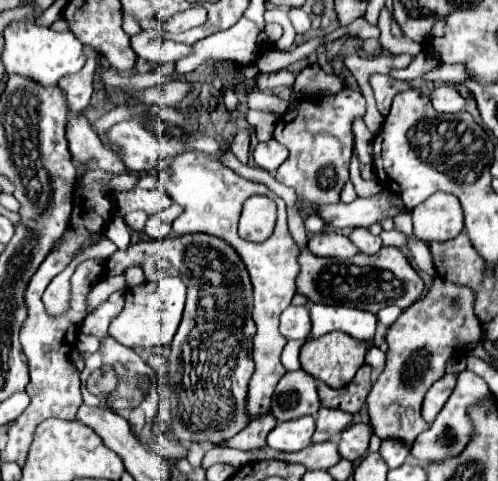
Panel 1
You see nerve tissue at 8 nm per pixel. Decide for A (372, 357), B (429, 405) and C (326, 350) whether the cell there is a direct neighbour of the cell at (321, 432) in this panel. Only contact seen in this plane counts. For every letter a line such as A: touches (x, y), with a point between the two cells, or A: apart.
A: apart
B: apart
C: apart

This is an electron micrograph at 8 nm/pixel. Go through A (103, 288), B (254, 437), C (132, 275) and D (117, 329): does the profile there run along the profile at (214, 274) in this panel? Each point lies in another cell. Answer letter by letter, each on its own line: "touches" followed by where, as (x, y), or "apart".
A: touches (114, 275)
B: touches (237, 433)
C: touches (134, 265)
D: touches (184, 306)

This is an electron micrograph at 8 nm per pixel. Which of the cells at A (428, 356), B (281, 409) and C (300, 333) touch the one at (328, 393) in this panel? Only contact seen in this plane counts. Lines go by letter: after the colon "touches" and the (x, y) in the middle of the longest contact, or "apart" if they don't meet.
A: touches (369, 390)
B: touches (317, 393)
C: apart

